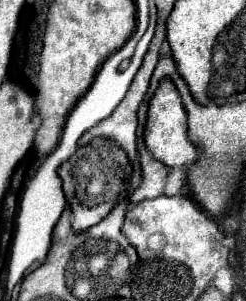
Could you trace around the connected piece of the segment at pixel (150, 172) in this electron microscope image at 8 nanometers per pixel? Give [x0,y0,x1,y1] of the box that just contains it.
[131,101,167,203]

